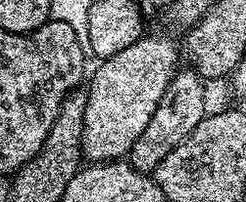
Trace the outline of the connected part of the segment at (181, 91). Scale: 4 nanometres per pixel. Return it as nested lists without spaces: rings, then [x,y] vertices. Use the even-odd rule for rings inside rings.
[[[182,70],[174,77],[174,81],[168,86],[164,98],[160,98],[160,106],[156,106],[156,114],[152,114],[152,122],[148,122],[148,127],[140,138],[132,146],[128,157],[128,163],[138,172],[147,174],[153,173],[155,168],[196,130],[196,126],[208,114],[206,108],[206,88],[203,77],[193,70]],[[203,84],[203,85],[202,85]]]

